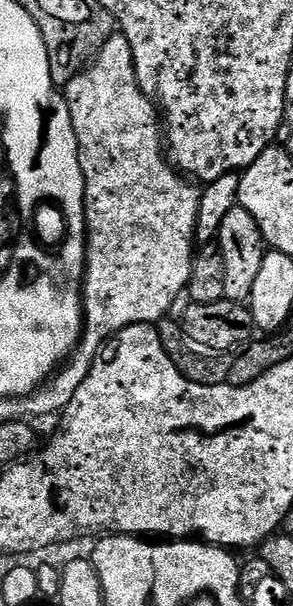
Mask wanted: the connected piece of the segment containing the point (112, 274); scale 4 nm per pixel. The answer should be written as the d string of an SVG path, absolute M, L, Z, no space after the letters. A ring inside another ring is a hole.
M116 32L106 40L103 48L96 53L90 65L81 70L70 80L62 90L64 100L68 104L68 111L72 117L74 136L78 140L78 152L80 153L80 167L84 173L84 225L86 227L86 245L84 248L84 285L82 297L84 300L84 332L80 336L80 342L72 351L72 357L67 363L60 367L39 390L32 391L32 402L28 402L28 410L49 410L52 416L59 415L74 400L82 380L90 372L92 362L101 346L108 341L112 335L124 330L127 326L138 326L141 324L156 324L165 317L164 314L188 289L188 281L191 278L191 268L194 257L194 243L196 242L196 221L198 220L199 200L201 187L193 184L185 175L177 172L170 165L165 147L162 145L162 122L158 117L157 107L147 96L140 91L136 83L136 69L134 68L134 56L130 44L124 39L124 35Z

